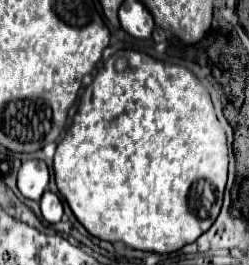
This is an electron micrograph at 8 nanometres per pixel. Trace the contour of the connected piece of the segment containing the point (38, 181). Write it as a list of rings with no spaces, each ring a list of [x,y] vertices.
[[[27,161],[19,169],[17,187],[23,197],[39,201],[49,185],[49,169],[43,161]]]

